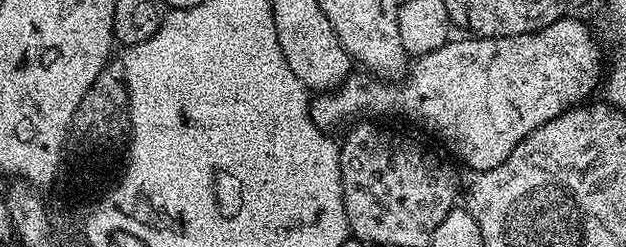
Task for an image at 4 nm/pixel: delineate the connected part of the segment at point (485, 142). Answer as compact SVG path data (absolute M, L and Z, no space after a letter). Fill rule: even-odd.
M566 17L555 21L551 25L547 25L542 31L532 31L526 35L516 35L515 37L495 37L494 39L482 39L480 37L468 37L469 39L454 38L452 41L440 47L438 51L432 51L426 55L414 58L411 66L406 70L400 81L386 81L384 78L374 77L369 73L360 73L361 75L351 73L342 81L340 87L337 87L333 91L327 91L317 95L316 98L314 98L317 100L315 100L314 103L312 100L312 102L308 104L309 115L313 119L313 124L315 124L320 131L326 133L337 133L337 130L339 130L344 123L350 122L349 124L352 124L354 121L361 121L366 117L377 117L373 115L406 115L411 122L418 123L421 127L426 127L426 129L450 151L448 154L452 156L454 160L462 159L462 161L473 170L473 173L480 173L487 169L495 169L495 165L507 161L507 157L515 149L515 145L523 142L532 131L539 129L543 125L547 125L547 121L559 117L564 111L571 111L574 107L584 104L586 100L592 96L589 94L591 94L596 87L598 90L598 88L602 86L603 59L601 63L601 47L593 40L593 35L589 32L588 25L580 23L579 20L573 18L577 17Z

